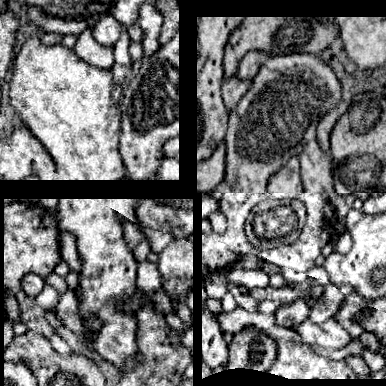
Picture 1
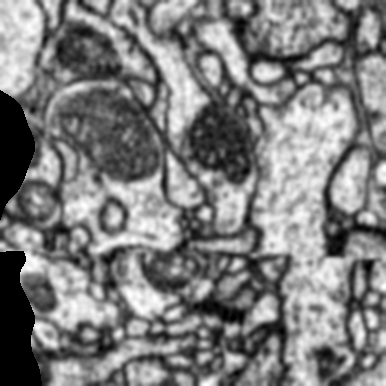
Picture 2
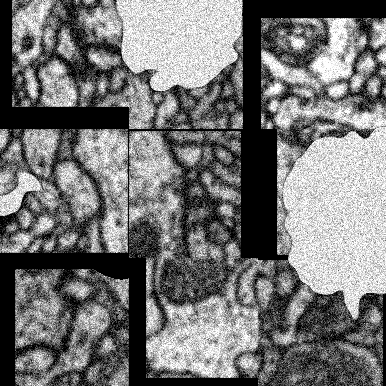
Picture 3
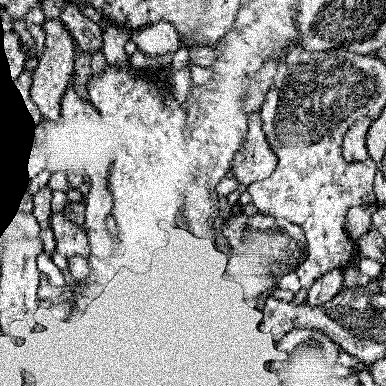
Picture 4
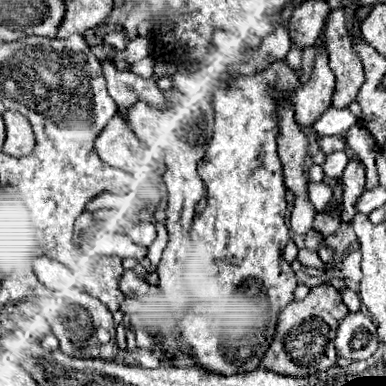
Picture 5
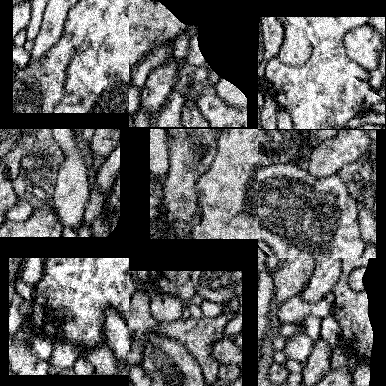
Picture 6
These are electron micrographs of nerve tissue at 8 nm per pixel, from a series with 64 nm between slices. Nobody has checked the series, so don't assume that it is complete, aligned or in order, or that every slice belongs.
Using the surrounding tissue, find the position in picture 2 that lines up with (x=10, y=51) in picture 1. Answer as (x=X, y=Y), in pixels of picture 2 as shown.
(x=361, y=80)

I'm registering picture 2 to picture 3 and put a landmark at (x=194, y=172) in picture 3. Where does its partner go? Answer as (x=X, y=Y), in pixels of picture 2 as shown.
(x=260, y=285)

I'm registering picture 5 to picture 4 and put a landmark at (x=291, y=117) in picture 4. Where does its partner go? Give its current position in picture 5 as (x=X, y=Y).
(x=83, y=104)

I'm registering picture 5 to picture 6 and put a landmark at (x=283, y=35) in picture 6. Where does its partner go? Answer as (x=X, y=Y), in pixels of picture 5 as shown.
(x=1, y=129)

